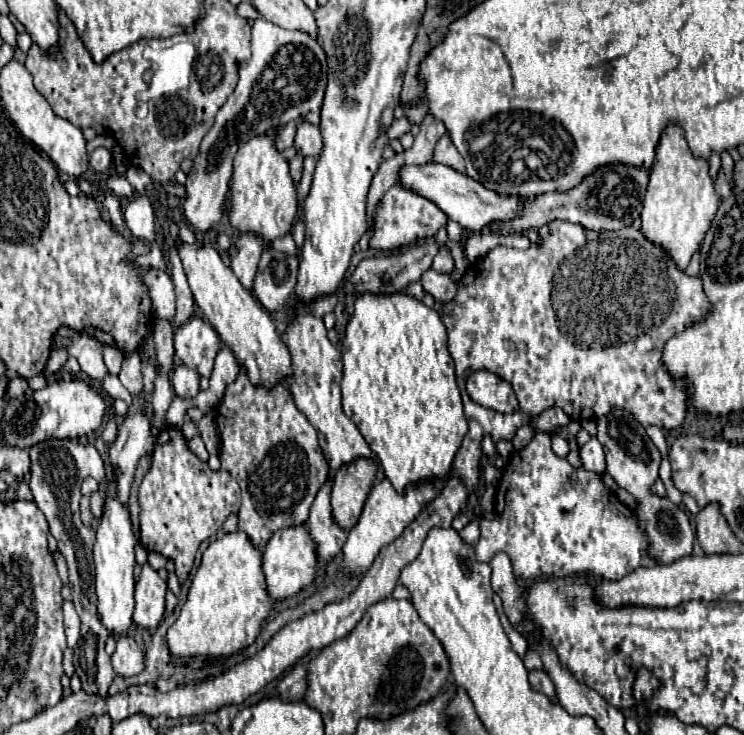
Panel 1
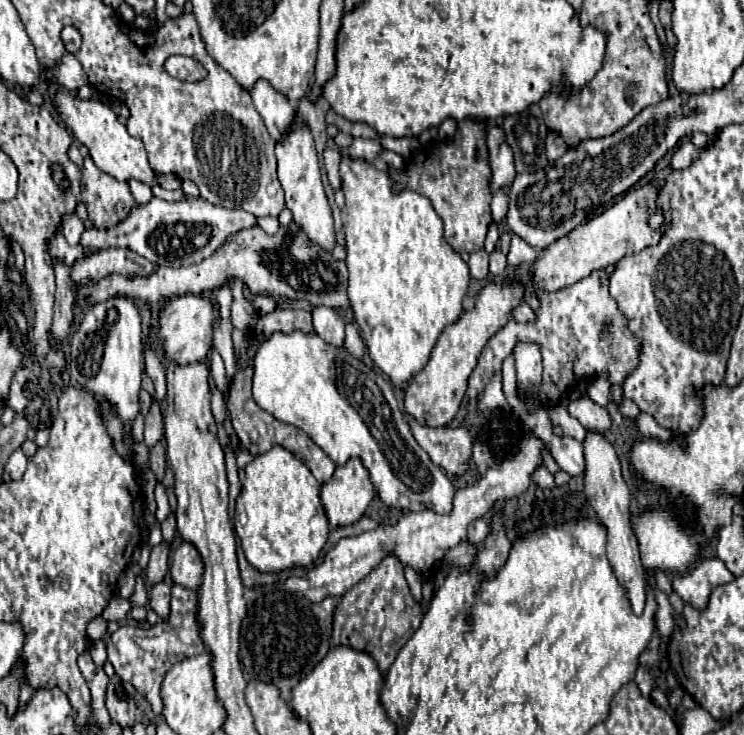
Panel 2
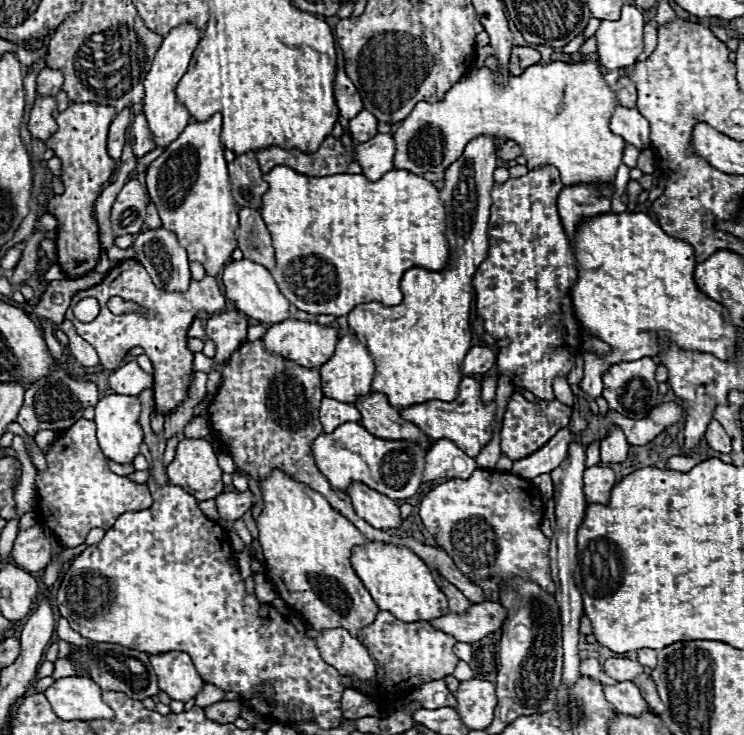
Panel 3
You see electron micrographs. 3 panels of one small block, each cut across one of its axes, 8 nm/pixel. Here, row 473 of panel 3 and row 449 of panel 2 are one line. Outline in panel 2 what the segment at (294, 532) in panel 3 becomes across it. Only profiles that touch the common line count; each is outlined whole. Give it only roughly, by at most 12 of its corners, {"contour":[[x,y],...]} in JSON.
{"contour":[[276,446],[240,470],[234,532],[258,572],[328,540],[320,488]]}

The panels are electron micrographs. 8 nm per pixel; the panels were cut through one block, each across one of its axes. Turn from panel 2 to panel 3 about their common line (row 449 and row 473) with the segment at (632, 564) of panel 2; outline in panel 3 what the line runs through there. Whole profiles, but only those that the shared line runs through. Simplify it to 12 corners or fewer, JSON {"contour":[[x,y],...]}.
{"contour":[[608,466],[586,468],[586,504],[608,504],[614,472]]}

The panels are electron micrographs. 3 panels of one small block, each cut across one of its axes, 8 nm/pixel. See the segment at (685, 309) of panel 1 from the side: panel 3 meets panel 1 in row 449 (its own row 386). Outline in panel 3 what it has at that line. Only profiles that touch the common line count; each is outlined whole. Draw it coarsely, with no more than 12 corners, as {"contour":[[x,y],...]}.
{"contour":[[462,378],[454,402],[400,410],[432,440],[448,438],[470,458],[492,440],[496,402]]}

